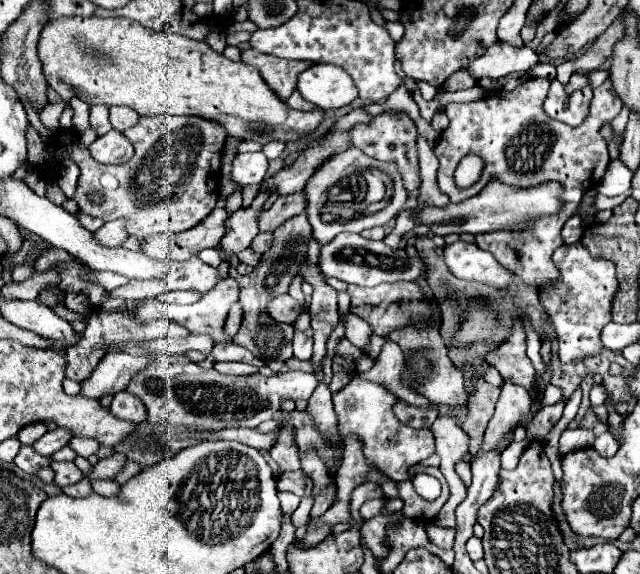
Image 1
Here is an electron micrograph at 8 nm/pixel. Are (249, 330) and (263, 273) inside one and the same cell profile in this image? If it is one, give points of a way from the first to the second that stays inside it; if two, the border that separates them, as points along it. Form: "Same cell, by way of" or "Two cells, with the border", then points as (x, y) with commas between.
Same cell, by way of (254, 302)

